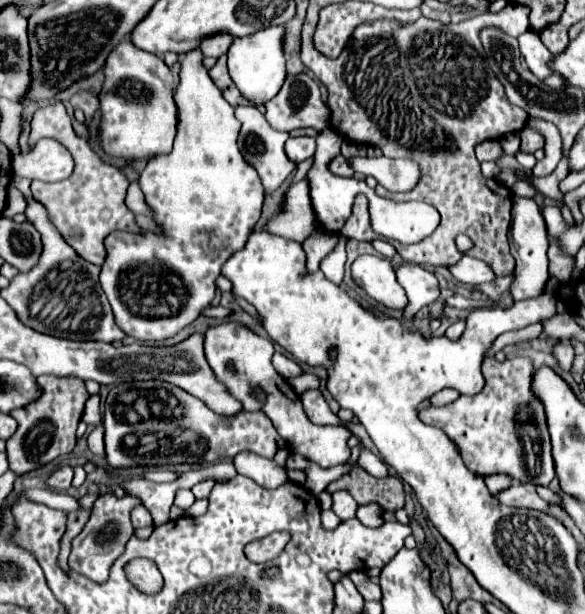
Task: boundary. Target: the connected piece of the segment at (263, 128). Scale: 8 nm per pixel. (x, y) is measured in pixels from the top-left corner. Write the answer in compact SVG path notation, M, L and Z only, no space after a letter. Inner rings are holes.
M236 106L236 118L242 122L242 130L240 130L240 138L238 138L240 152L260 172L260 178L262 178L262 184L264 184L266 192L276 190L286 180L286 176L296 168L294 162L288 160L288 156L284 152L284 142L288 140L288 134L274 130L266 122L264 114L258 112L252 106Z

